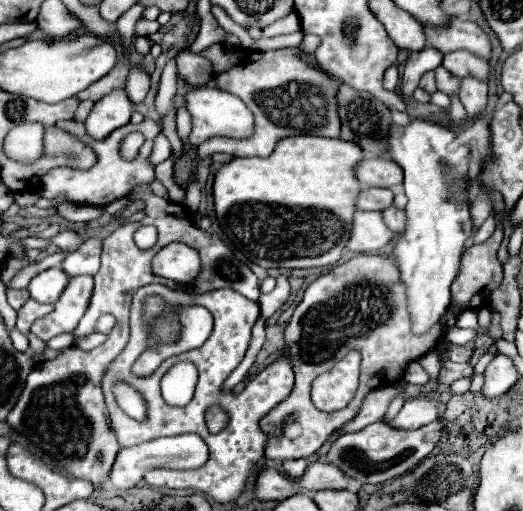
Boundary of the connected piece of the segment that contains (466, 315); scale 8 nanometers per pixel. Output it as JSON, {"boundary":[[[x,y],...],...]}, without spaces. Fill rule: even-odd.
{"boundary":[[[464,310],[456,319],[456,324],[459,328],[478,329],[478,318],[475,310]]]}

